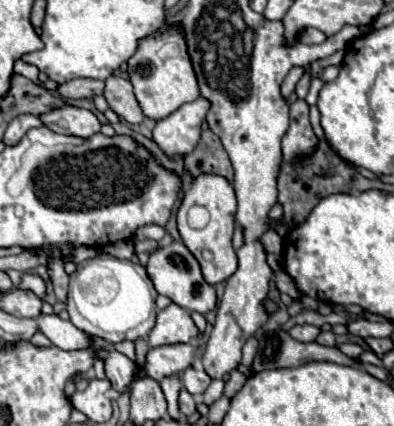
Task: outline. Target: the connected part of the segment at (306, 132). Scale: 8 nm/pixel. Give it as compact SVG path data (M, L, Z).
M296 99L290 105L290 129L282 139L282 153L286 161L292 161L296 155L308 155L314 151L318 137L312 131L308 117L308 103Z

